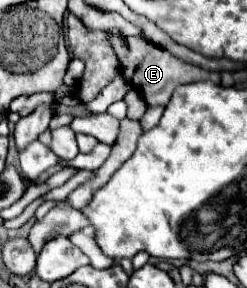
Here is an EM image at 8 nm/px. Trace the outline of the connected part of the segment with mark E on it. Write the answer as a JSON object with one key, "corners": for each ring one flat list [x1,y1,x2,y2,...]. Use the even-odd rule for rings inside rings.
{"corners":[[109,35,109,43,113,47,113,51,117,53,117,59,121,63,121,73,123,77,143,95,143,99,147,101,147,107,165,107,171,99,171,93,177,85,183,83,195,83,195,81,213,81,213,83,221,83,221,75,219,73,211,73,205,71,197,65,189,65,183,63,181,59,169,55,165,49,157,47,155,43,149,43,143,37,115,37]]}

